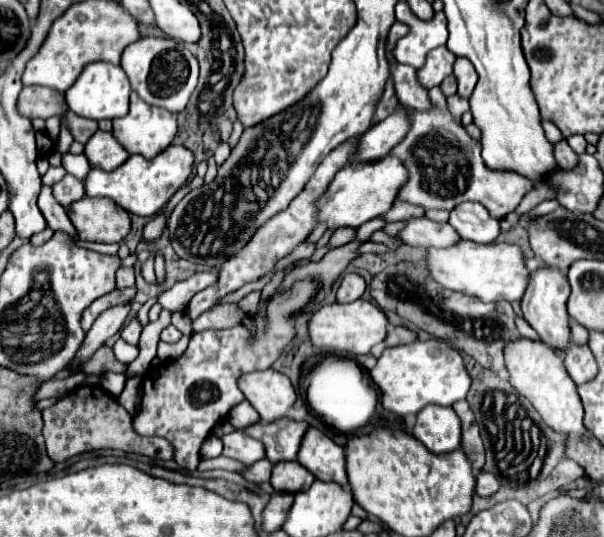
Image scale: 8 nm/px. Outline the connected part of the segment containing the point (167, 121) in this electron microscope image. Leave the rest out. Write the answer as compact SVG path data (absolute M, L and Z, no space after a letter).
M131 92L129 114L123 116L123 118L115 118L113 120L113 132L111 134L117 138L117 142L121 146L127 148L127 152L141 154L145 158L153 158L153 156L163 152L171 144L173 136L177 134L177 120L175 120L175 116L169 110L157 108L157 106L149 106L137 96L137 92Z

